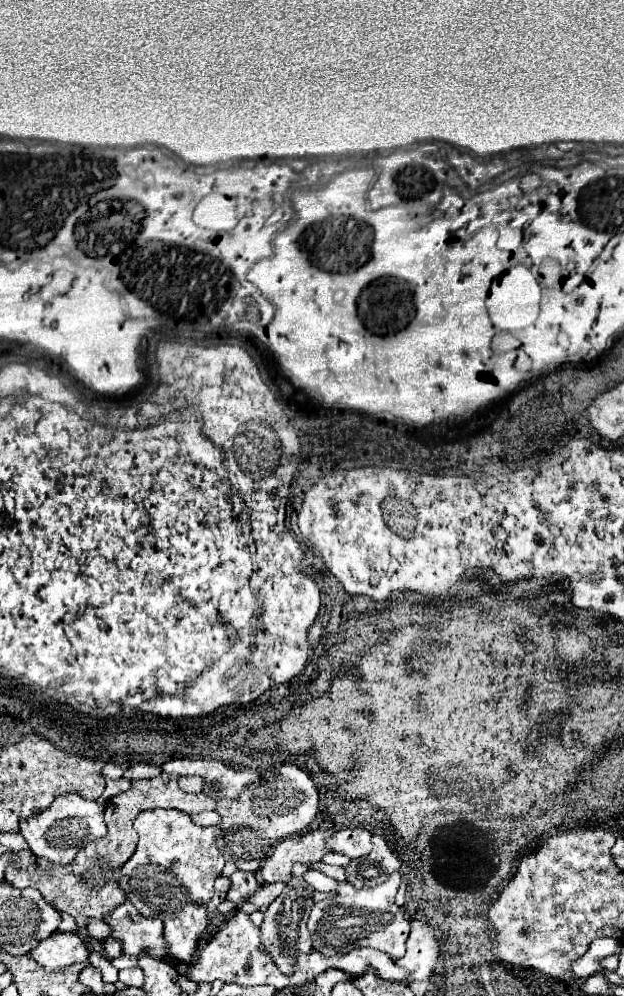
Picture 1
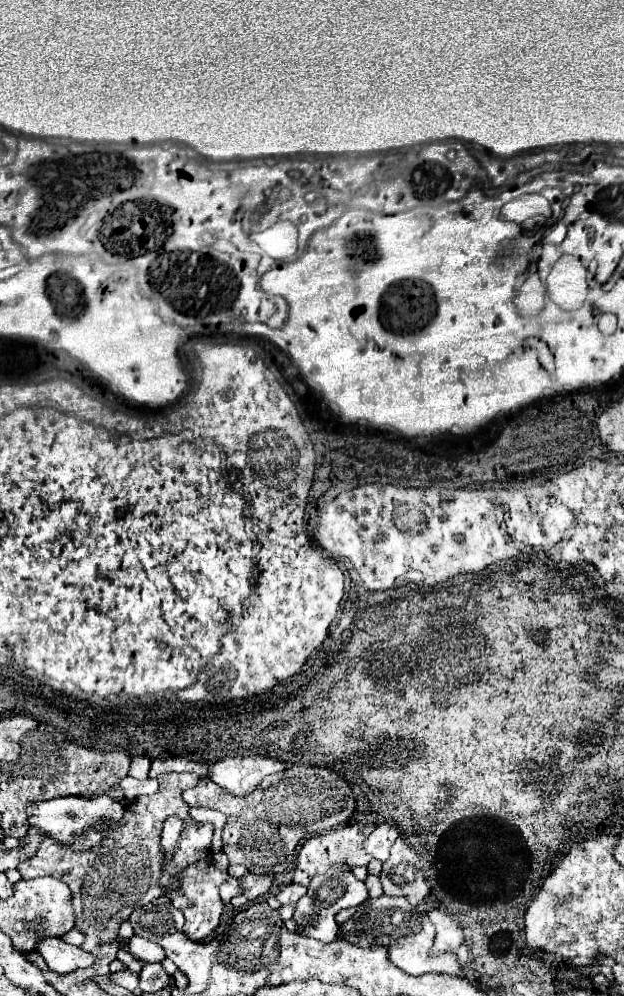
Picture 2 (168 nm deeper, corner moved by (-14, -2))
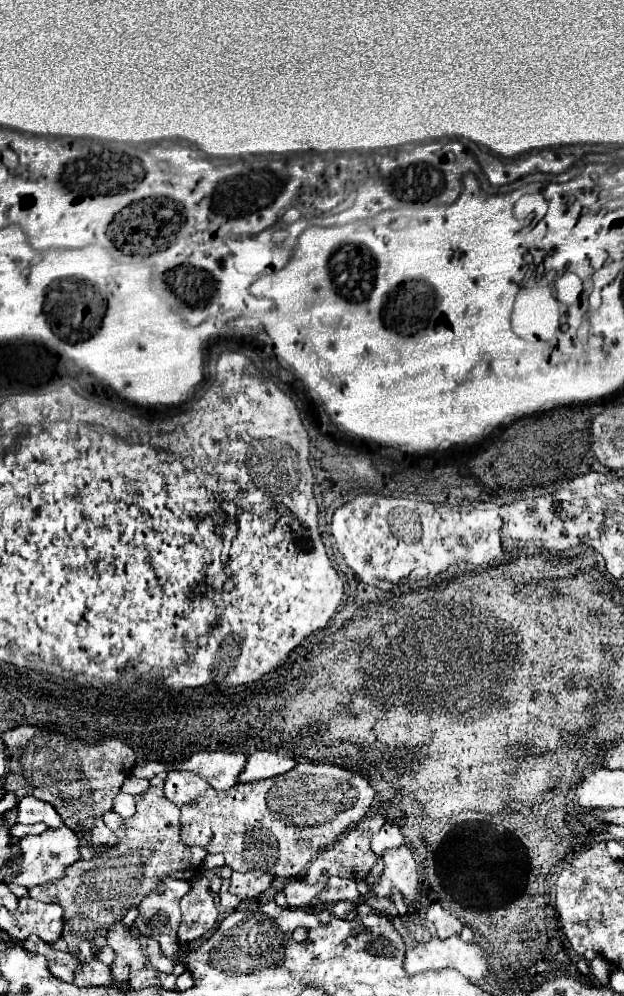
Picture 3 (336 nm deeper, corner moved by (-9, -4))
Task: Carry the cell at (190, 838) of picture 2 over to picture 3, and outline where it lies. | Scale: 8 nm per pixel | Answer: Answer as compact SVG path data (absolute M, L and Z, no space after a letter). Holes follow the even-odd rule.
M162 772L150 779L146 793L135 796L136 815L122 819L118 813L108 811L104 823L120 839L118 847L112 847L102 857L92 857L86 841L82 839L82 861L74 863L64 879L56 879L46 885L30 887L30 897L44 903L60 903L64 907L64 939L70 947L70 953L78 961L92 961L94 955L88 951L90 945L106 945L106 933L114 921L122 919L128 909L138 905L150 891L160 887L164 877L176 877L182 881L192 881L207 851L202 847L186 847L180 841L180 811L170 803L164 793L164 779L167 772Z

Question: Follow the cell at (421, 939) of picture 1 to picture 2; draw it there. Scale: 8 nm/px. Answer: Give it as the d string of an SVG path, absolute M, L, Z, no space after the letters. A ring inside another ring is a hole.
M441 907L427 911L427 915L437 929L437 935L435 935L435 941L433 941L433 955L455 953L461 947L461 943L465 941L465 933L459 927L459 923L453 917L445 915Z

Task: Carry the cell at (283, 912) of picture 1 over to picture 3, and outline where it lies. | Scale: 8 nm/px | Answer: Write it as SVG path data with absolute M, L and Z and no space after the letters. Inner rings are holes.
M330 877L326 889L318 895L320 903L326 903L326 905L336 903L336 901L346 901L346 899L354 901L358 897L360 897L360 893L356 889L356 881L344 879L344 877Z

